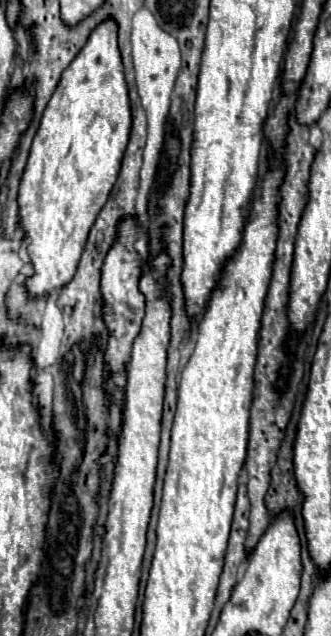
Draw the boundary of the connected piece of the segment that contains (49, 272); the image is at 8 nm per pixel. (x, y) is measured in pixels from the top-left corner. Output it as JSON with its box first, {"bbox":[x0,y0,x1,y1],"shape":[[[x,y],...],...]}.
{"bbox":[19,18,131,296],"shape":[[[107,18],[93,28],[83,50],[65,68],[61,82],[43,112],[41,126],[33,138],[29,162],[21,178],[19,214],[25,234],[31,238],[29,256],[35,266],[35,274],[27,278],[27,288],[31,290],[31,294],[41,296],[53,292],[73,278],[87,234],[117,180],[121,158],[129,142],[129,130],[131,104],[117,44],[117,22],[113,18]]]}

